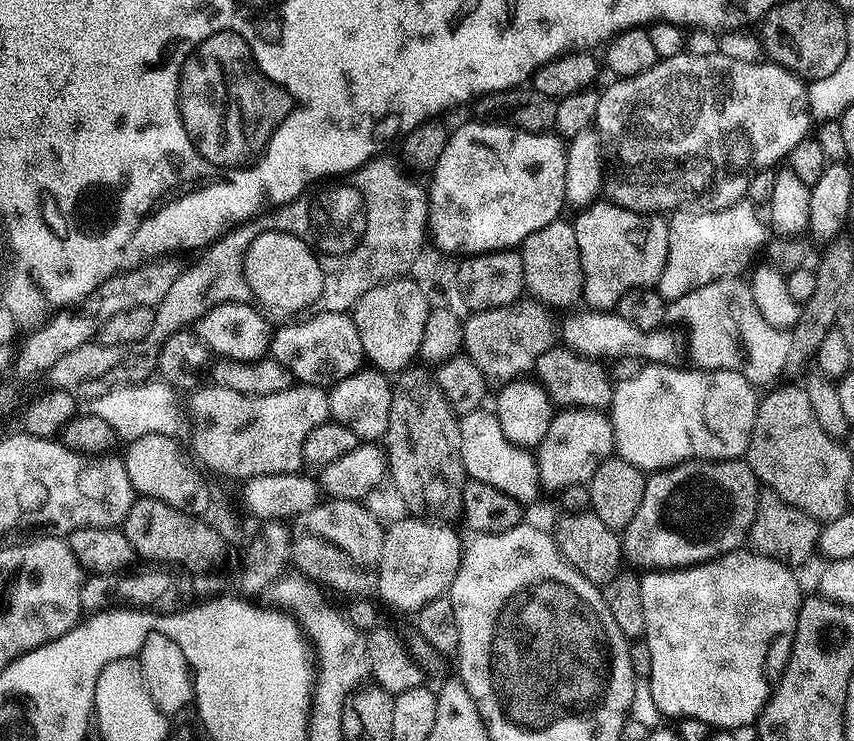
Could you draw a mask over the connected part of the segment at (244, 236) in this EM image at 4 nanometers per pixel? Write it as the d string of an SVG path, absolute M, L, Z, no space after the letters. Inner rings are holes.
M261 214L243 224L237 224L231 230L212 241L192 265L181 267L174 286L166 293L166 298L156 305L154 326L142 342L130 342L126 346L106 346L99 342L89 342L71 348L62 354L52 367L47 369L48 384L60 388L74 397L92 401L96 396L106 394L112 388L122 388L126 384L143 384L156 372L156 359L166 338L175 332L183 332L193 322L205 316L214 306L223 304L246 304L253 299L250 286L243 273L244 256L248 247L260 234L268 231L266 226L277 227L275 215Z

